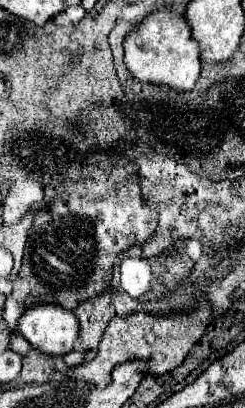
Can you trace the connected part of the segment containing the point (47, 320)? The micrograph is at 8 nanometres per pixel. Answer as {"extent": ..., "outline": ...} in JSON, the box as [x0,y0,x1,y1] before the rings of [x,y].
{"extent":[17,304,79,356],"outline":[[[39,304],[19,318],[17,330],[41,354],[65,356],[79,334],[77,316],[55,304]]]}

